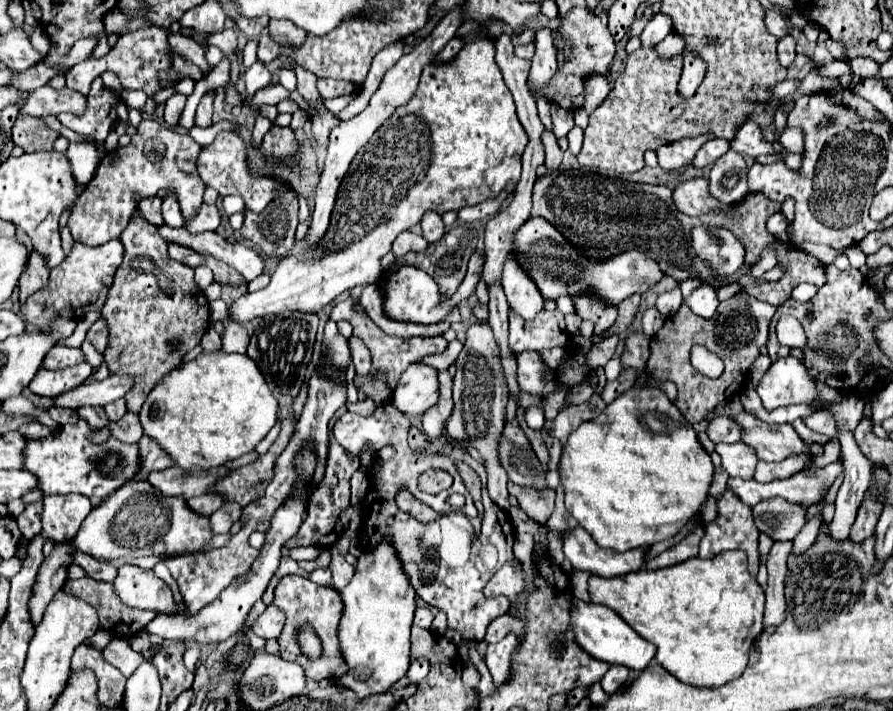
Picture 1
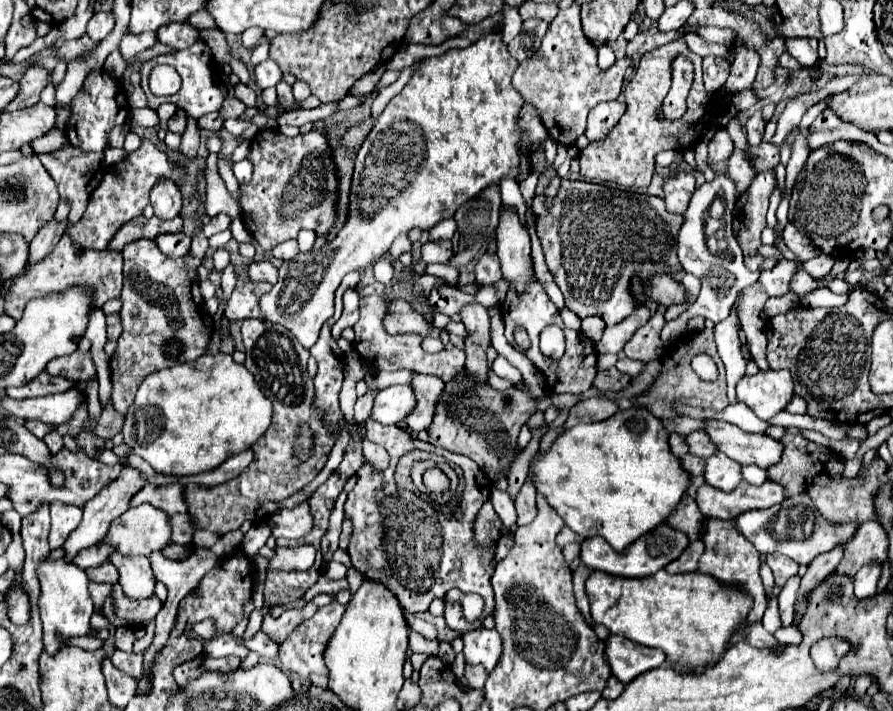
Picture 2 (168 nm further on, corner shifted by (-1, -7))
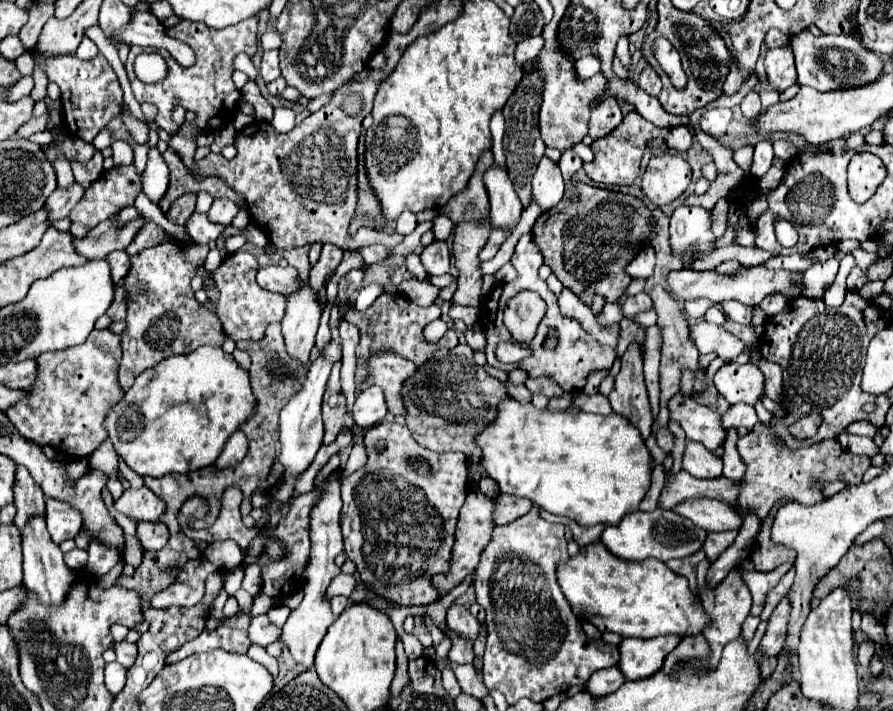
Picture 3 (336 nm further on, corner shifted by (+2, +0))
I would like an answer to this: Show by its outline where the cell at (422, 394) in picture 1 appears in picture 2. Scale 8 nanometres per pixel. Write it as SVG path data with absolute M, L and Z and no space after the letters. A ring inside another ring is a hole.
M388 386L376 396L370 416L382 424L404 424L414 406L416 396L412 386Z

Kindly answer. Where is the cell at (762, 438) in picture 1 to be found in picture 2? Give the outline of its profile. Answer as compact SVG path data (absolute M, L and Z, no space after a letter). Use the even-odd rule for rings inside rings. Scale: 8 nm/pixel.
M708 420L706 432L720 452L740 464L756 464L770 468L782 458L784 444L768 434L748 434L736 424L722 420Z

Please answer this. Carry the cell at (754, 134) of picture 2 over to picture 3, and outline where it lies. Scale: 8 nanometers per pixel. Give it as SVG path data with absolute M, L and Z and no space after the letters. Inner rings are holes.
M751 91L745 95L745 99L741 101L741 111L747 119L755 119L755 115L759 115L761 111L761 101L759 101L759 93Z

